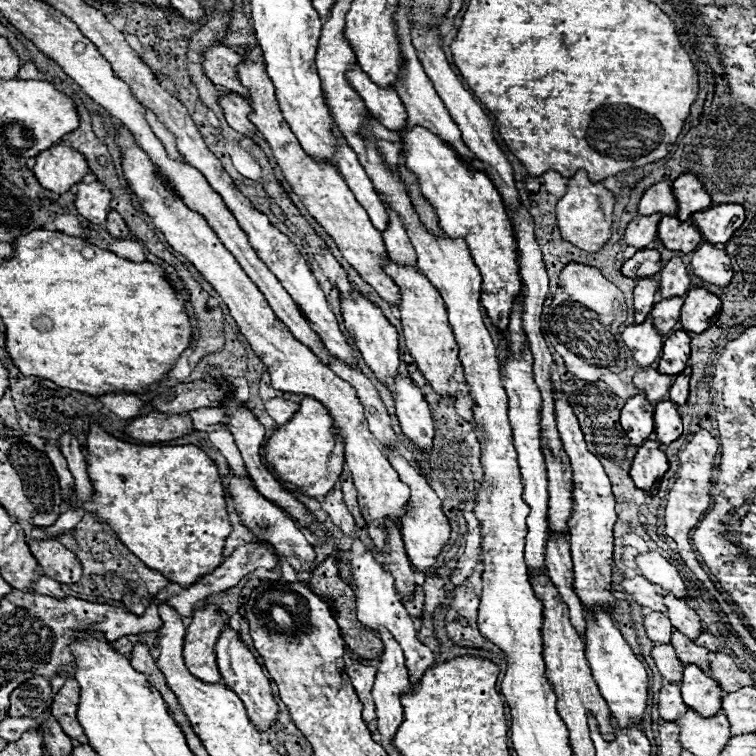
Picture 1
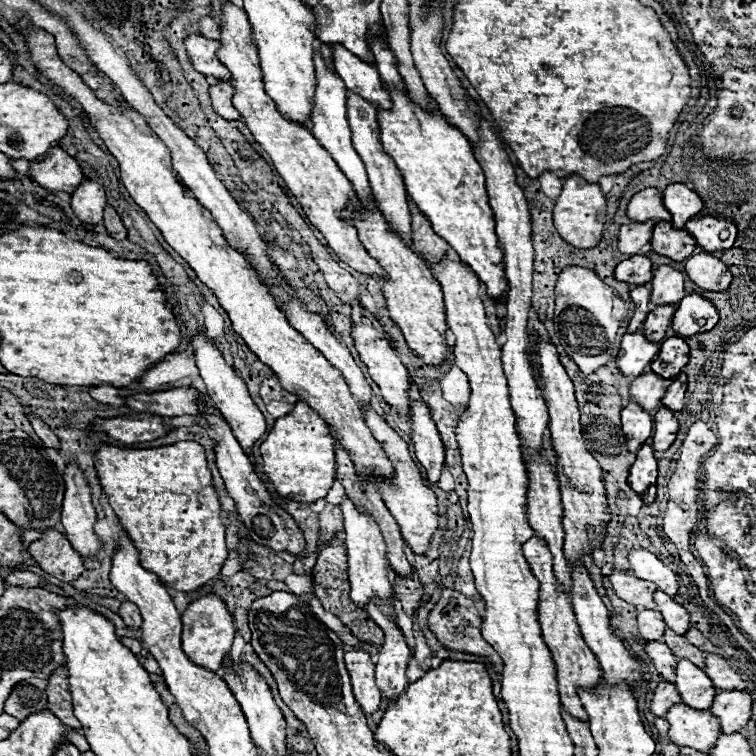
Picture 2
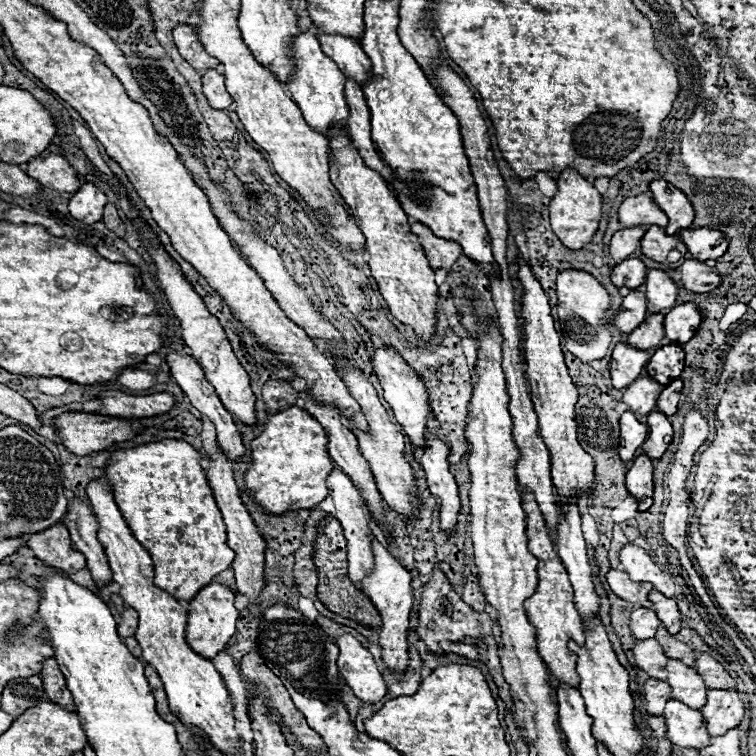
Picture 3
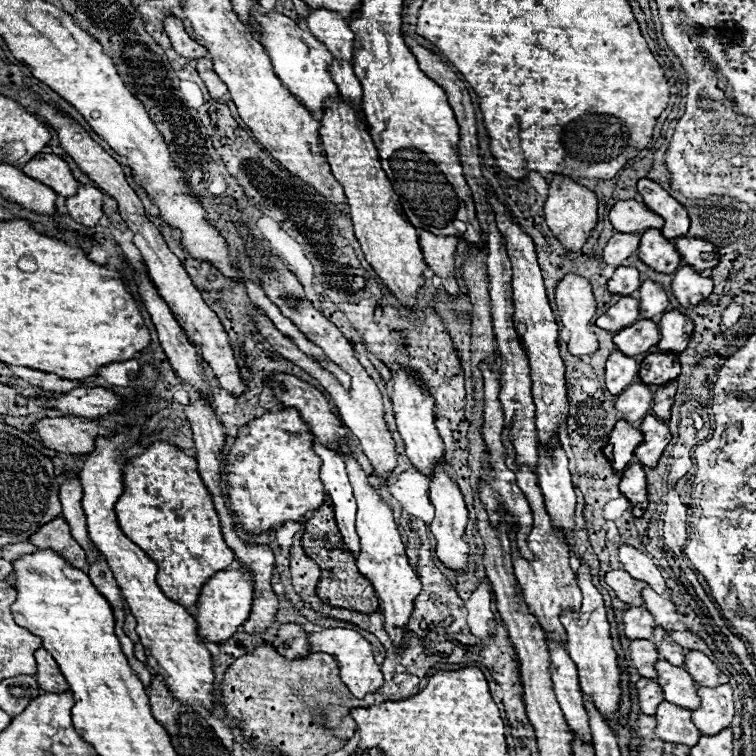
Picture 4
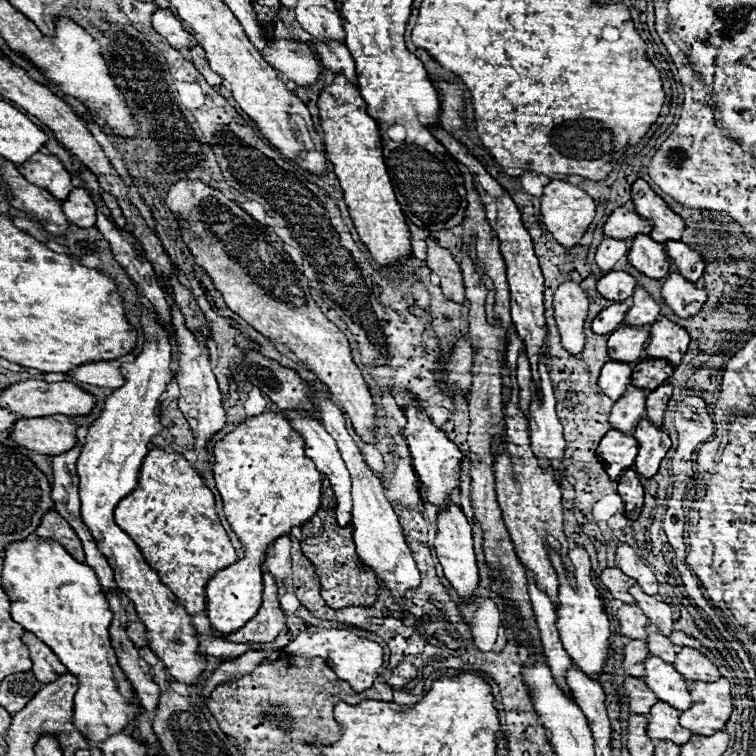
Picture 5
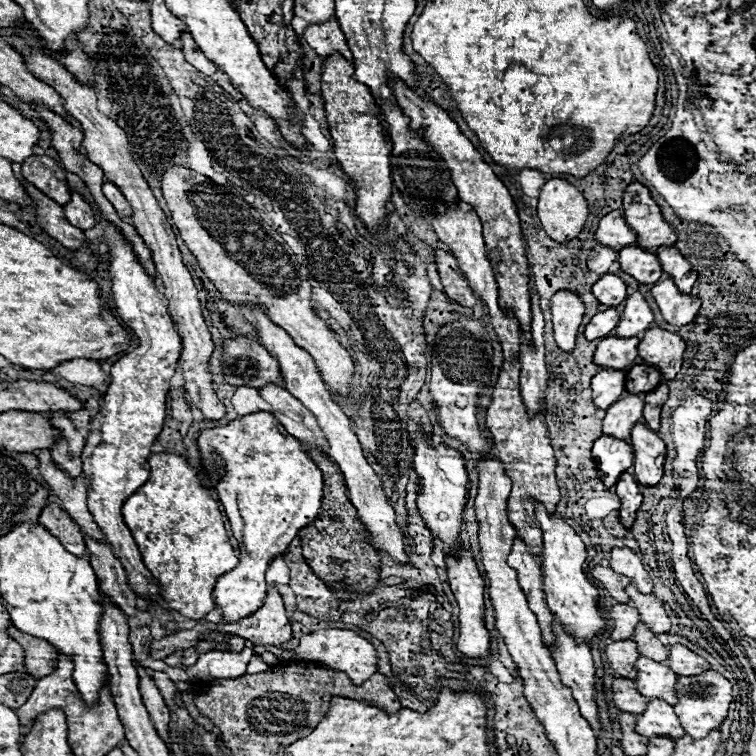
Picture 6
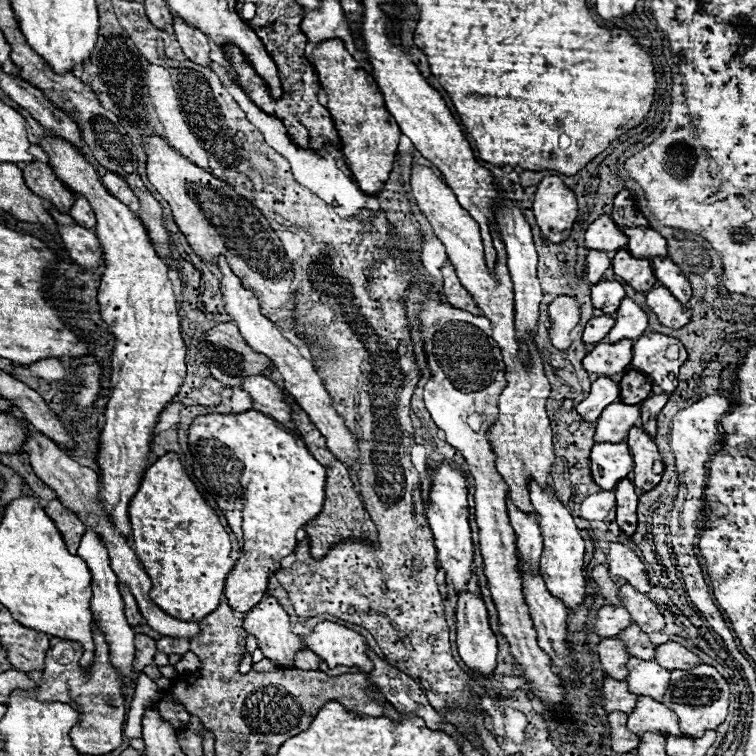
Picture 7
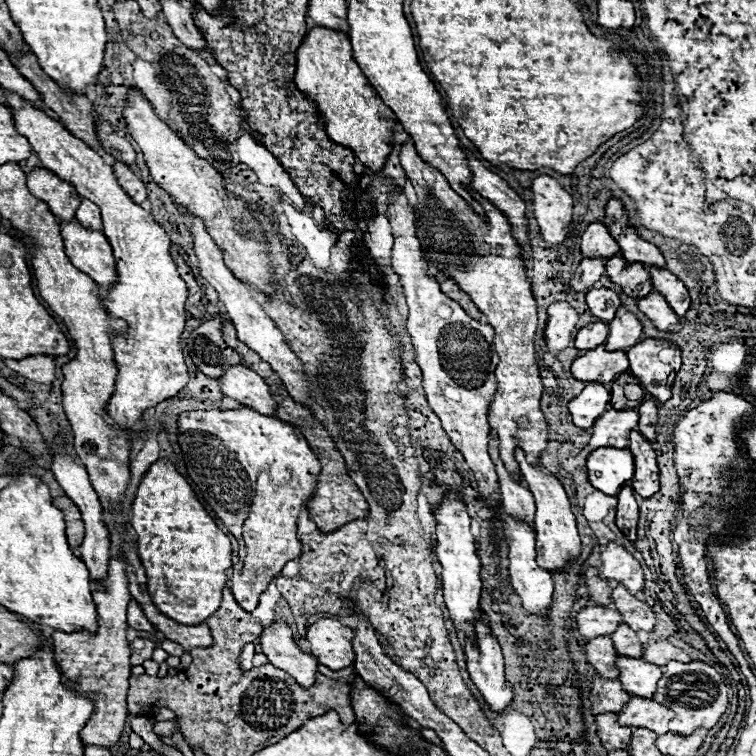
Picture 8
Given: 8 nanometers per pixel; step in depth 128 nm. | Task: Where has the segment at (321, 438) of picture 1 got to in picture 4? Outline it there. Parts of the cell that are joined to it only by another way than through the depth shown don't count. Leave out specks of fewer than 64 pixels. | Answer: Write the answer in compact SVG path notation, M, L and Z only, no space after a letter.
M292 408L254 418L248 424L248 434L236 438L226 458L226 492L244 532L272 530L276 524L306 518L324 504L326 490L318 476L322 462L312 446L312 428Z

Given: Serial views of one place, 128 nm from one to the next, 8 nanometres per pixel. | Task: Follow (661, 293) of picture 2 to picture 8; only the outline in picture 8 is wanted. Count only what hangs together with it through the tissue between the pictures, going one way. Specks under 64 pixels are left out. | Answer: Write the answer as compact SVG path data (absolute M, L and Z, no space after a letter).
M624 306L616 310L614 320L610 322L610 334L606 338L606 348L608 350L626 350L638 342L642 334L642 324L636 320L632 312L628 312Z

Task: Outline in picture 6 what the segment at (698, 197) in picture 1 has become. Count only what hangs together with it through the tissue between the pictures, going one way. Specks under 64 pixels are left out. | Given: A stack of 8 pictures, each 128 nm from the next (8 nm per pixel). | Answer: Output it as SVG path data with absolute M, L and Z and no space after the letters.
M632 182L622 200L624 218L630 228L638 232L636 244L640 248L658 248L658 246L672 246L676 244L676 232L668 222L664 222L660 206L652 198L650 190L640 184Z

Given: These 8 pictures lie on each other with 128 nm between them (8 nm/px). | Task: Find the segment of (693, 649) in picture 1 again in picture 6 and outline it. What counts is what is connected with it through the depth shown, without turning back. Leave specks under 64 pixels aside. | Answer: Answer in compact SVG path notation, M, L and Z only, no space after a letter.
M642 622L636 626L636 632L632 636L632 640L638 644L638 652L646 658L652 658L656 662L664 662L668 660L668 646L664 646L656 634L652 634L652 630L648 630L648 626L644 626Z

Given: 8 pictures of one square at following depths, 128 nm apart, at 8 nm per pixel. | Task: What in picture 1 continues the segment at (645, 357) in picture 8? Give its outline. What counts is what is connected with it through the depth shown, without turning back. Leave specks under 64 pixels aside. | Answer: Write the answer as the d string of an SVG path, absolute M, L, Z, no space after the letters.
M692 288L686 294L682 314L680 314L680 322L684 330L700 334L706 328L710 328L718 320L718 316L720 316L718 296L714 296L706 288Z

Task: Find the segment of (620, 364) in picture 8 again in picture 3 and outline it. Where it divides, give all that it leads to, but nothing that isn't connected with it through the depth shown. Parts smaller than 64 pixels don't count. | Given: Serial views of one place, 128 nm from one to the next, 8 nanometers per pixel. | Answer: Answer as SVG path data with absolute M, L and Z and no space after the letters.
M650 314L630 336L626 336L626 342L634 348L640 350L648 350L660 344L660 340L664 338L664 314Z

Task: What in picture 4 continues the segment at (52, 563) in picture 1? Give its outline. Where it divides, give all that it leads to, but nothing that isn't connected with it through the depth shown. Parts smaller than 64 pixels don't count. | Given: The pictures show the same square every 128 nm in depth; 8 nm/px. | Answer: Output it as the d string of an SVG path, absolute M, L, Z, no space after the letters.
M54 518L52 522L48 522L48 526L42 526L30 538L30 542L38 550L56 550L56 554L60 554L64 560L72 562L72 566L76 566L76 568L82 568L86 564L86 552L70 536L70 528L64 518Z

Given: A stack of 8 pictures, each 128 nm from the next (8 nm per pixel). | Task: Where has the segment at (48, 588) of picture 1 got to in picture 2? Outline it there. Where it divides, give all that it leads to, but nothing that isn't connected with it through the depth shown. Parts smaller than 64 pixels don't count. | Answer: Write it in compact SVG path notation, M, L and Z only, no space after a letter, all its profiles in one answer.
M16 570L16 572L6 574L6 584L22 586L22 588L40 588L42 578L30 570Z

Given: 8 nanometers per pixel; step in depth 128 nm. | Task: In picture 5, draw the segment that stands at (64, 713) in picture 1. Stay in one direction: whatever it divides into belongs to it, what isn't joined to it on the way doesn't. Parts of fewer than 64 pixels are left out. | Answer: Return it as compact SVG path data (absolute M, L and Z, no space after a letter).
M24 632L24 638L22 638L22 640L26 642L26 646L28 646L28 650L30 650L30 658L32 658L32 662L34 662L32 672L34 672L34 676L36 676L40 682L48 684L48 682L54 682L56 678L60 678L62 674L66 674L64 664L62 664L62 662L52 654L52 650L50 650L44 642L40 642L34 634Z

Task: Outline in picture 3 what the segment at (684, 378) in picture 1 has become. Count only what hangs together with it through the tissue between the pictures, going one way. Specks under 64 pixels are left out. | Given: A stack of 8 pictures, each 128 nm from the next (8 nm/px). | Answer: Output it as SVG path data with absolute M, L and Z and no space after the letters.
M676 378L672 380L660 394L658 398L658 410L664 412L666 416L674 414L676 412L676 406L678 406L678 400L680 400L680 390L682 390L682 380Z

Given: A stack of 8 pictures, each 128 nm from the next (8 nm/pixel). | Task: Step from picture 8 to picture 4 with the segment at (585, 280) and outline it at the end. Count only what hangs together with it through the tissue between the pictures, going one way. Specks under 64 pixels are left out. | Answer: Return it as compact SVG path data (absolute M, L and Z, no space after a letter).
M616 232L604 248L604 262L612 264L612 266L620 266L628 256L632 256L636 252L640 236L642 236L640 232L632 232L632 234Z

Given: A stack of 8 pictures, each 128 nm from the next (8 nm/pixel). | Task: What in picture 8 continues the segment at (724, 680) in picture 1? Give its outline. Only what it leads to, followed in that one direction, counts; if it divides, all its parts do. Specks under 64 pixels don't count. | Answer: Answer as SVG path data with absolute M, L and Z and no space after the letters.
M658 640L652 646L644 648L644 656L646 662L652 662L656 666L666 666L670 660L678 660L678 662L690 662L690 656L686 652L682 652L680 648L672 646L668 640Z

